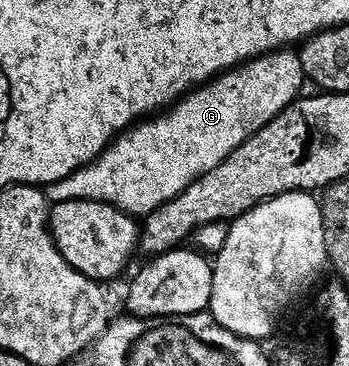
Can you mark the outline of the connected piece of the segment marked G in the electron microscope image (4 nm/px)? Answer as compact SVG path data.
M269 51L250 60L244 67L228 70L204 87L180 98L168 111L152 119L142 120L136 127L118 136L92 165L60 182L60 196L65 199L104 201L106 205L115 205L130 215L148 215L175 199L202 173L210 173L212 169L222 165L237 148L245 144L254 132L253 121L262 120L261 113L282 113L288 105L302 96L301 88L304 85L307 85L307 78L296 52Z

